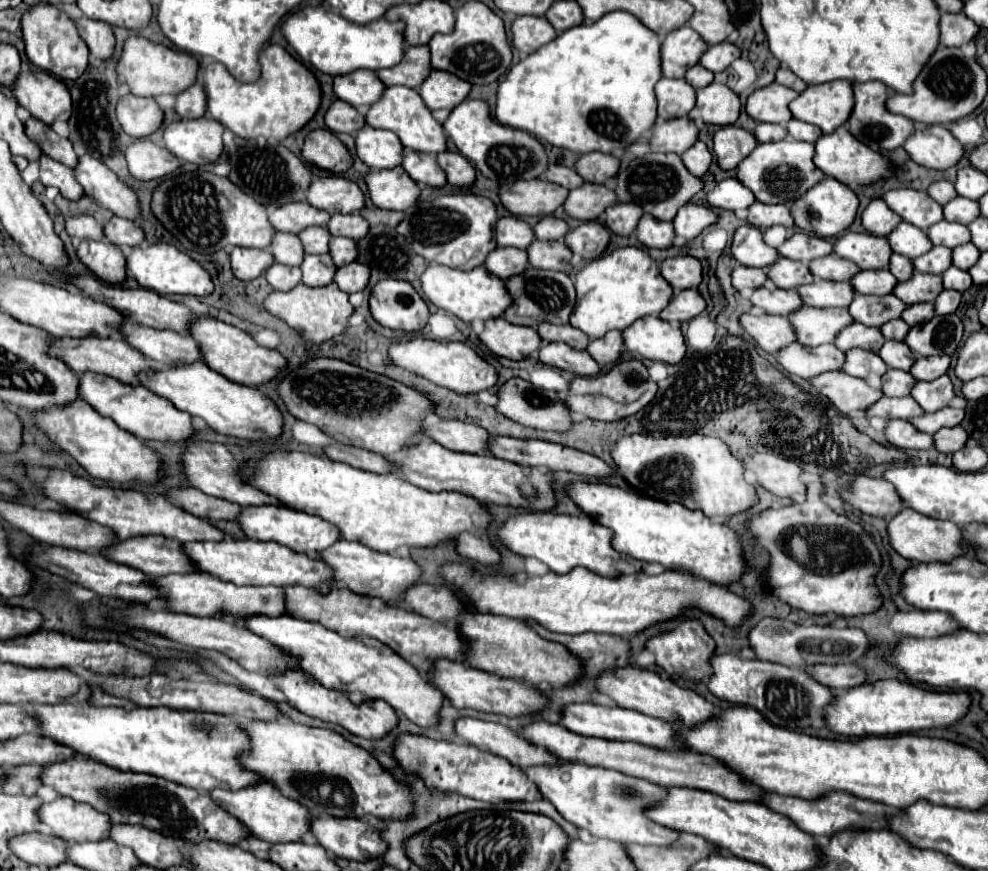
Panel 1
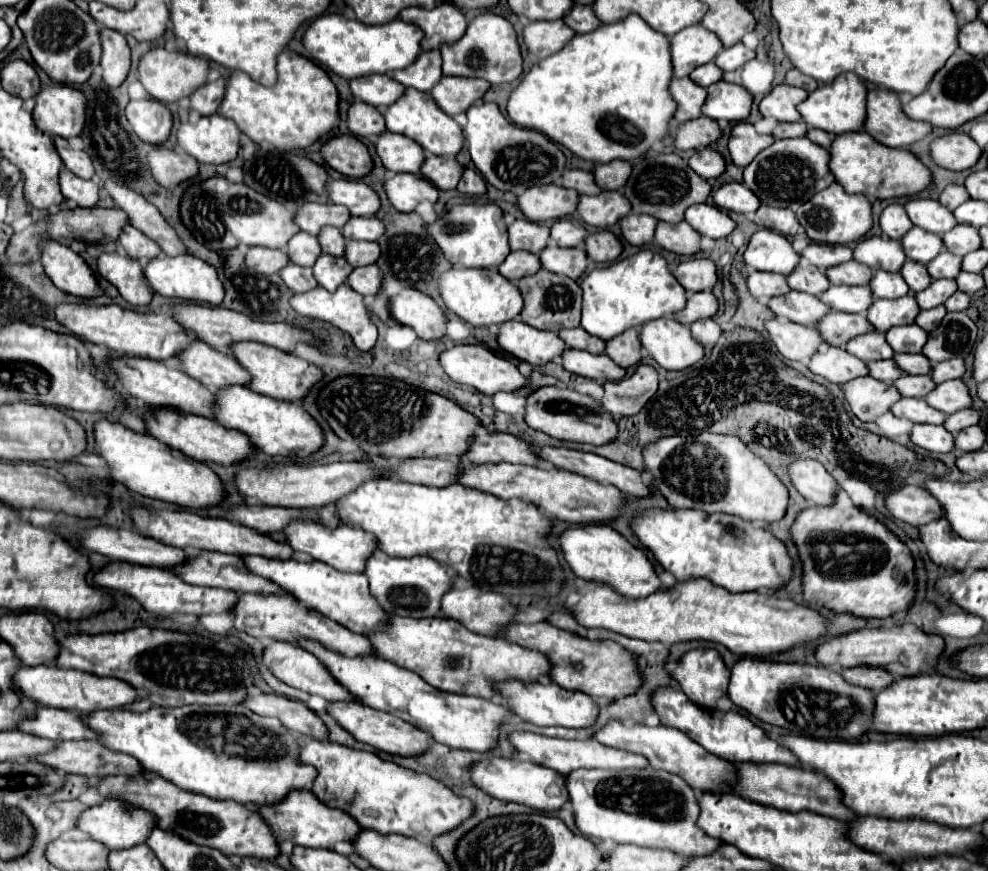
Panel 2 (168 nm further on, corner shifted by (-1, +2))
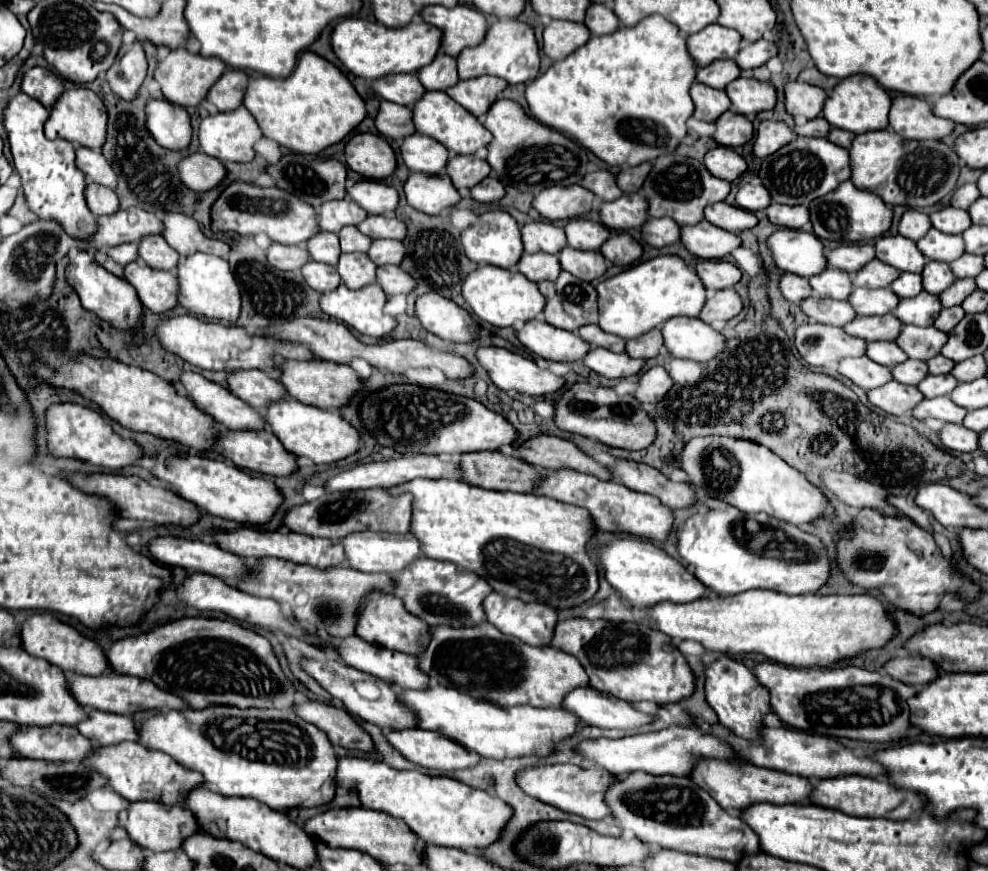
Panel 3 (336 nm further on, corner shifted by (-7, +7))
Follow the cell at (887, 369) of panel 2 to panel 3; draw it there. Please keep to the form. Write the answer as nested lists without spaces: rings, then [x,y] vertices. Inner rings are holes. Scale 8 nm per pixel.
[[[908,359],[906,363],[900,363],[892,369],[892,375],[898,383],[904,385],[918,385],[928,375],[928,365],[918,359]]]

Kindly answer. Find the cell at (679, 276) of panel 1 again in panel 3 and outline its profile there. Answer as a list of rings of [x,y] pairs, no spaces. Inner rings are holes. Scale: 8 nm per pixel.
[[[700,261],[696,271],[708,291],[734,287],[742,277],[742,271],[730,261]]]

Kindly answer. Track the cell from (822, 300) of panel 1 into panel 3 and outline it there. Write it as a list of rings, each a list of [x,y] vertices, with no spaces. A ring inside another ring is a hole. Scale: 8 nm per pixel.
[[[856,287],[848,301],[858,311],[858,315],[886,315],[900,303],[900,297],[890,287],[874,291]]]

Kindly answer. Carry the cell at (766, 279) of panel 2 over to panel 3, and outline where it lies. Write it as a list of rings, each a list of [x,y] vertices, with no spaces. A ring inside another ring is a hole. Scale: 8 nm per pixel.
[[[786,273],[780,279],[780,291],[790,303],[800,303],[802,299],[808,299],[812,295],[812,287],[810,287],[808,279],[792,275],[792,273]]]

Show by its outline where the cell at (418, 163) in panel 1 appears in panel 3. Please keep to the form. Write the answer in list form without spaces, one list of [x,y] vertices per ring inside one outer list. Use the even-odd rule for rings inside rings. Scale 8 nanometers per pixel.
[[[456,155],[448,161],[446,173],[456,189],[472,189],[476,183],[486,179],[492,169],[486,161],[476,159],[474,155]]]

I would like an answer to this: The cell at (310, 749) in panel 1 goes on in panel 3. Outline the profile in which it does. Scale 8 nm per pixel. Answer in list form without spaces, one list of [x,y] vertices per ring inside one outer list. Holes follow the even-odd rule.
[[[340,757],[336,781],[344,789],[360,791],[362,807],[404,819],[406,825],[416,831],[418,839],[430,845],[456,847],[462,851],[486,849],[498,841],[500,831],[514,815],[510,805],[482,789],[474,789],[450,777],[430,777],[420,771],[396,771],[382,761]]]

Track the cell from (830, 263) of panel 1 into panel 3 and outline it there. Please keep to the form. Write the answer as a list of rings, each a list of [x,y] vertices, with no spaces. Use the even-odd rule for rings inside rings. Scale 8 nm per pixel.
[[[874,259],[870,261],[866,267],[862,267],[862,271],[854,273],[852,279],[854,279],[854,285],[856,287],[868,287],[868,289],[882,289],[882,287],[888,287],[894,279],[898,279],[902,271]]]

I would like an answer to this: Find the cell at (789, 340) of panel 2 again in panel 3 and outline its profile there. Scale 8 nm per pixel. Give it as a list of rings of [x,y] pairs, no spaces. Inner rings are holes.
[[[806,323],[796,329],[796,347],[802,359],[814,367],[836,365],[844,357],[866,355],[866,341],[848,335],[840,327]]]

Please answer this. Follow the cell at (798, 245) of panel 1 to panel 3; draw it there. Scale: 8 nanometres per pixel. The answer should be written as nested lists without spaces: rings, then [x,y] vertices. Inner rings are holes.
[[[852,243],[852,245],[842,245],[834,251],[828,253],[828,265],[826,269],[838,269],[838,271],[848,271],[850,279],[854,271],[860,271],[866,263],[876,259],[876,251],[872,243]]]

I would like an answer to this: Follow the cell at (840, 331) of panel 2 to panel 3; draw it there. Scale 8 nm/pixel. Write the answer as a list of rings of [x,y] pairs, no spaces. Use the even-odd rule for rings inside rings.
[[[892,313],[884,317],[858,317],[854,323],[844,327],[846,333],[866,339],[866,341],[896,341],[900,335],[902,321],[896,319]]]

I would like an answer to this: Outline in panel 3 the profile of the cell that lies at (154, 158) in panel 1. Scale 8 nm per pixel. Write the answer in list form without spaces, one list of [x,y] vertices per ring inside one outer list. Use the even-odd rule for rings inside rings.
[[[190,153],[184,157],[178,165],[180,179],[192,189],[192,191],[210,191],[216,189],[224,177],[226,177],[226,167],[204,153]]]

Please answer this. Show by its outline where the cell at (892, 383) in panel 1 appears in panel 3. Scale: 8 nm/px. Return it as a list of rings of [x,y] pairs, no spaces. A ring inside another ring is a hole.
[[[928,375],[918,389],[924,393],[924,397],[940,397],[940,395],[950,395],[954,387],[958,385],[958,379],[954,375]]]

